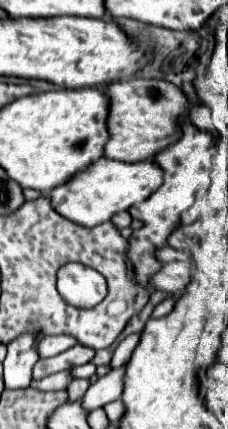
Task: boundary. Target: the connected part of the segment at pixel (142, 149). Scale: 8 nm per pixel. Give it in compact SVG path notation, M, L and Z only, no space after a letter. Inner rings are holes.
M131 79L109 83L103 93L109 99L109 139L103 155L109 159L137 163L147 161L179 137L181 123L187 119L187 97L169 81Z

